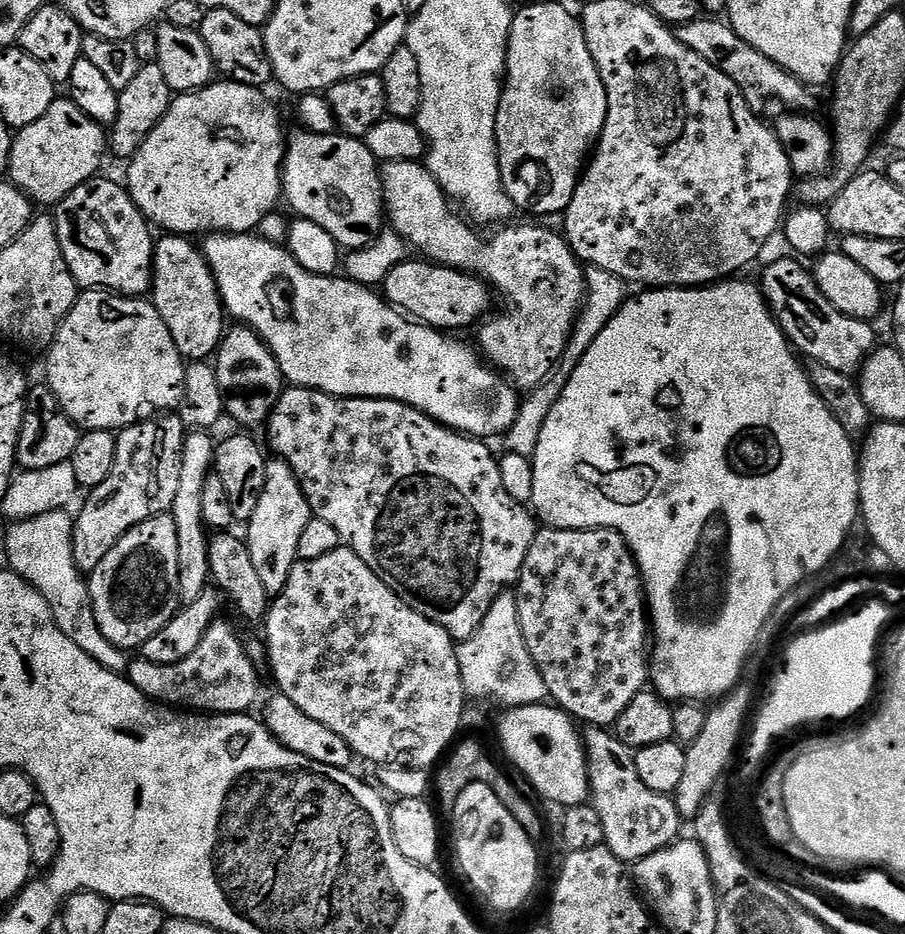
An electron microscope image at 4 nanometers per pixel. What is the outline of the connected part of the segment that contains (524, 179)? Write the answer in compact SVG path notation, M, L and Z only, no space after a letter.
M532 4L529 8L524 8L515 13L512 17L512 29L510 30L510 38L508 39L508 71L506 73L506 83L504 85L504 90L502 93L502 104L503 107L506 109L506 116L508 112L508 137L503 137L502 140L502 171L504 173L504 189L508 192L508 197L515 202L517 209L521 213L529 212L529 217L532 218L540 218L536 216L541 216L541 218L547 218L550 216L558 216L563 214L566 209L570 206L570 202L574 198L574 190L577 186L580 185L580 178L582 173L585 171L586 168L586 161L589 159L590 153L595 149L600 135L604 132L604 123L606 122L606 114L608 113L608 95L606 94L606 90L602 86L602 78L598 74L598 66L594 62L594 58L590 58L590 46L586 46L586 34L584 33L584 25L578 19L577 13L576 16L572 12L567 12L566 9L563 8L560 4Z

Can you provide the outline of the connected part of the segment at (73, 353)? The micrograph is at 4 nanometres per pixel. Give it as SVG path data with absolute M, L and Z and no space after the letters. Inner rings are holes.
M88 290L77 299L62 326L56 331L56 340L47 349L48 380L46 387L58 398L62 410L84 432L106 430L119 434L123 428L139 424L141 420L168 414L184 402L186 361L181 356L162 314L155 304L144 298L118 296L115 292Z

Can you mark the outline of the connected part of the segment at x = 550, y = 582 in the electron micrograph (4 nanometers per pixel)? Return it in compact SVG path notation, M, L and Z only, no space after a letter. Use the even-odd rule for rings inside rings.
M541 527L530 546L530 554L526 554L526 562L522 562L520 583L515 585L514 591L518 602L522 638L526 638L526 650L530 650L530 658L534 658L534 666L538 666L542 674L542 682L546 682L551 703L561 712L567 712L573 721L581 725L615 725L618 714L622 714L622 710L630 706L630 701L640 692L645 691L650 684L650 609L646 603L646 587L634 554L622 538L622 534L618 534L613 528Z

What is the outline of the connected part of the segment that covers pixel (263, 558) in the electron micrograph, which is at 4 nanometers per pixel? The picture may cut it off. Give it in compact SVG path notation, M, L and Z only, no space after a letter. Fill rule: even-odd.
M279 458L269 459L266 466L266 486L254 514L246 522L248 536L246 543L250 550L250 559L259 575L262 586L269 594L281 592L288 585L290 570L294 570L298 560L298 542L306 531L306 522L313 520L312 507L290 466Z

